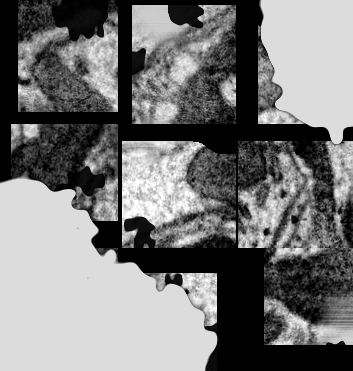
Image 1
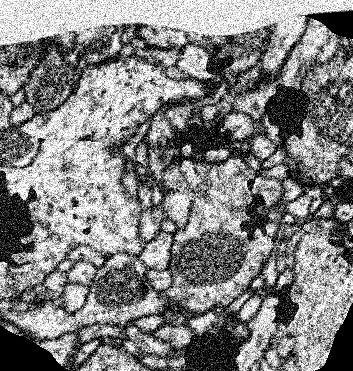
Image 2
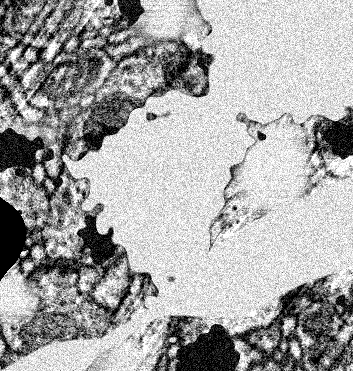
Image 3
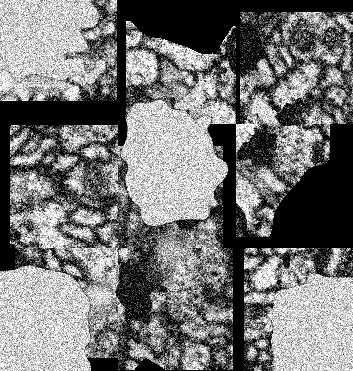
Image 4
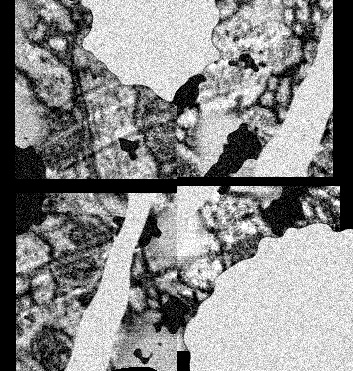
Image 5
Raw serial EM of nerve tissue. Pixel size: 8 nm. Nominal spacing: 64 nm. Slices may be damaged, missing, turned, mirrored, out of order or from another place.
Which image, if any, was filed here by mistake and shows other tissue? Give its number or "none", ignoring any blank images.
1

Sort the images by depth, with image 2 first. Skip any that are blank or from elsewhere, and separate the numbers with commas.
2, 3, 5, 4

